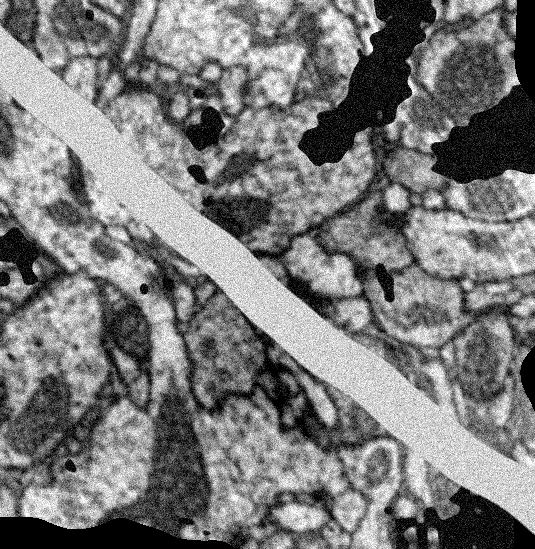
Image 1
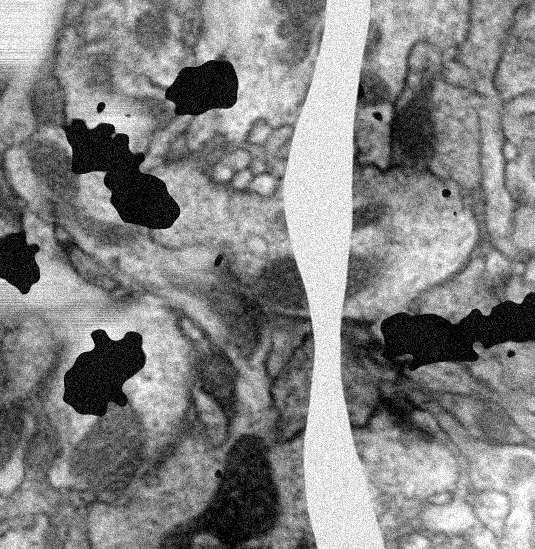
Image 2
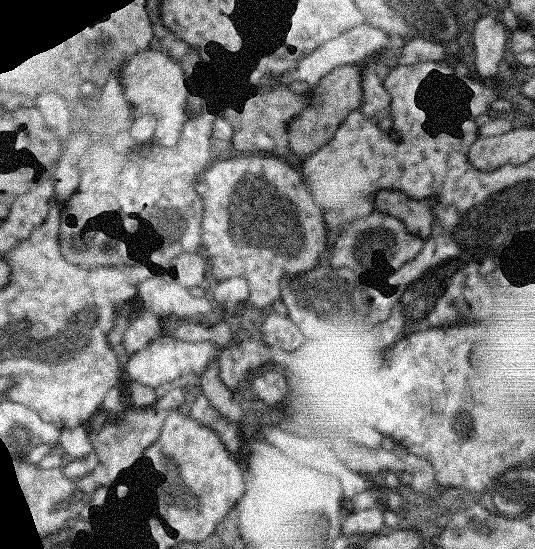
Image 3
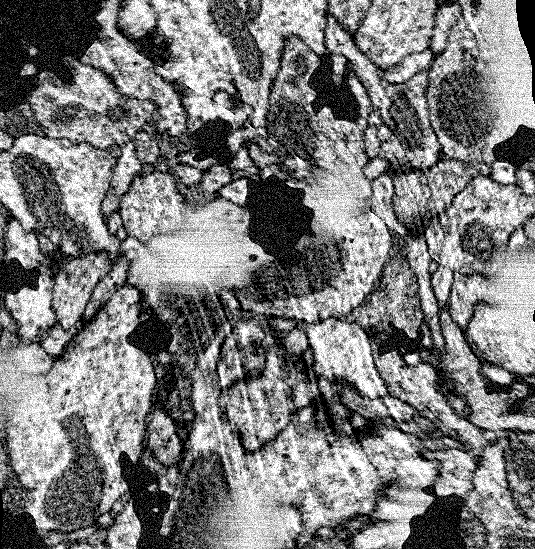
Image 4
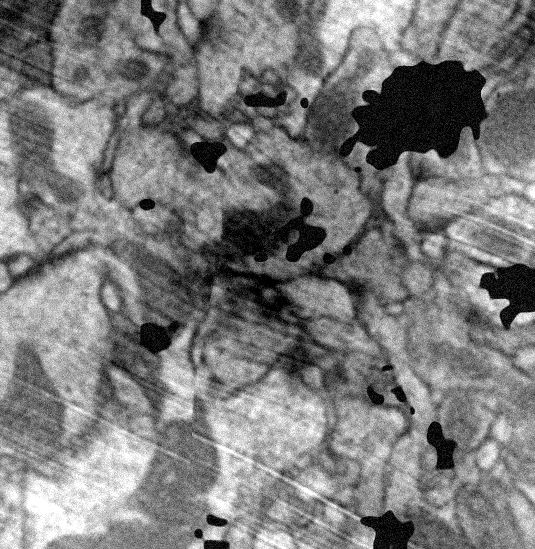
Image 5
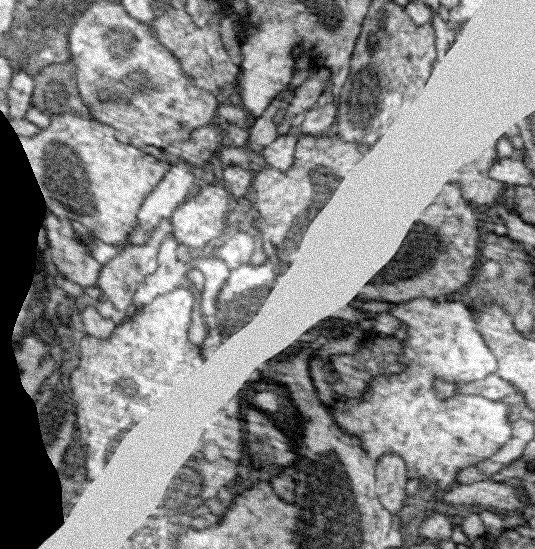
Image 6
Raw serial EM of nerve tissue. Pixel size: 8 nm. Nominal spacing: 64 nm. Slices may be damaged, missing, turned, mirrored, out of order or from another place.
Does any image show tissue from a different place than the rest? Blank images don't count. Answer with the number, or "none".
none

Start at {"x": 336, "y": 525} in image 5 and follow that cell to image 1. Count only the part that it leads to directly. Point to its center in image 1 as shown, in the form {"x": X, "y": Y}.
{"x": 337, "y": 540}

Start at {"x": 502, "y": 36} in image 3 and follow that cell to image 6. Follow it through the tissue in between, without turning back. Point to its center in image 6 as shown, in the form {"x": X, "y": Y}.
{"x": 503, "y": 498}

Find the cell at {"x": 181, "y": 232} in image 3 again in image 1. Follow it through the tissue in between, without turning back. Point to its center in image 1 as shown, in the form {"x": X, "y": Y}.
{"x": 321, "y": 49}

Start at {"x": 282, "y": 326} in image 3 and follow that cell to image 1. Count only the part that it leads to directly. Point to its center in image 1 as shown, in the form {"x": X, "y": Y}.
{"x": 116, "y": 232}

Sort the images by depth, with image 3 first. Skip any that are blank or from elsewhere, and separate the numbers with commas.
3, 6, 4, 5, 2, 1

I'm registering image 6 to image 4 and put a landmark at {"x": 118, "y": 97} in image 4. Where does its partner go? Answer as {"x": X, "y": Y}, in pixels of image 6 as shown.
{"x": 176, "y": 85}

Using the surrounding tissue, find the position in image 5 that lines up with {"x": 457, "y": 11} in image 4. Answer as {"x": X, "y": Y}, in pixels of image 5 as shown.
{"x": 529, "y": 36}

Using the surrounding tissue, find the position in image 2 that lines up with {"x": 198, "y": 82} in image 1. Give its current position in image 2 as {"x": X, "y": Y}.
{"x": 245, "y": 145}

